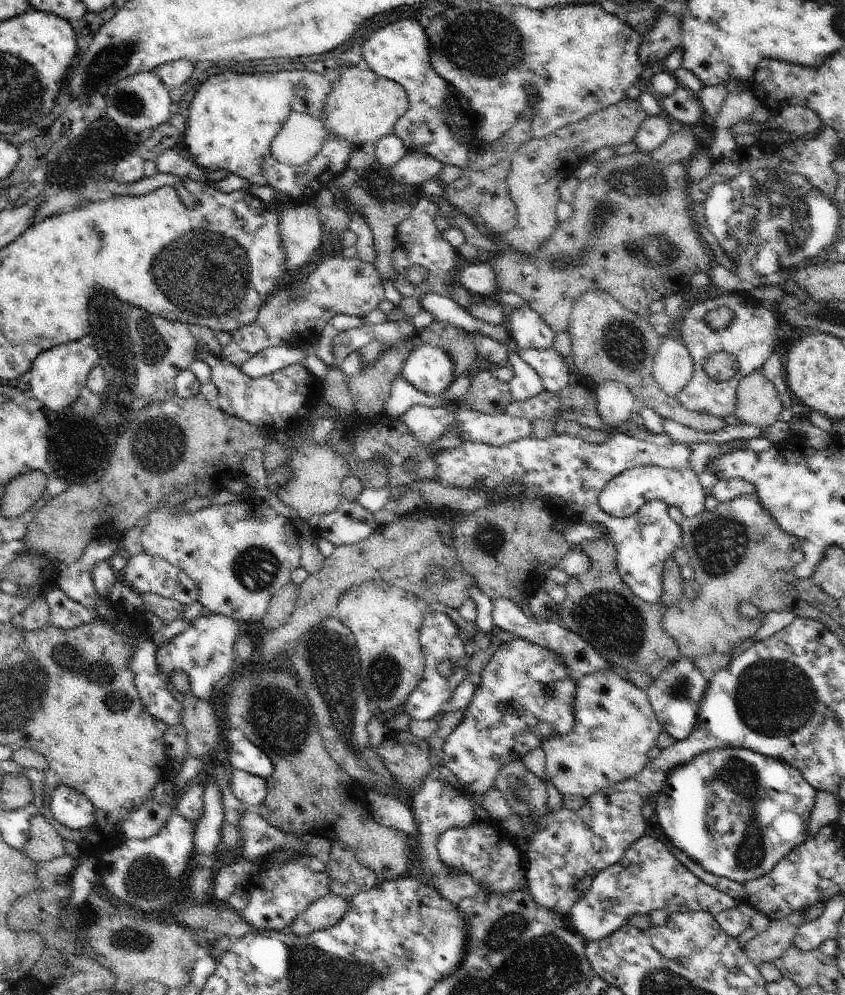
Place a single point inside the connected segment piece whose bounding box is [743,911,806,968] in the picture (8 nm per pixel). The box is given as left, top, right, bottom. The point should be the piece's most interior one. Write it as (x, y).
(767, 946)

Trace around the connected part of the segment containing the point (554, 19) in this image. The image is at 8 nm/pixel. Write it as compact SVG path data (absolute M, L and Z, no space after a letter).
M470 2L438 14L430 20L430 26L425 31L434 70L462 93L482 121L478 141L495 141L510 130L521 115L531 108L528 96L531 91L538 98L533 102L531 128L534 137L542 138L622 100L644 68L638 54L643 39L640 33L624 24L618 16L604 12L600 3L530 10L524 6L514 8L492 6L488 2Z

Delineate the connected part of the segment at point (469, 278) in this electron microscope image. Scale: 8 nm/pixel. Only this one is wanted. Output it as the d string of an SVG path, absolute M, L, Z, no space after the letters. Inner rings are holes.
M482 262L464 267L457 276L457 282L472 295L481 294L493 298L498 293L492 267Z

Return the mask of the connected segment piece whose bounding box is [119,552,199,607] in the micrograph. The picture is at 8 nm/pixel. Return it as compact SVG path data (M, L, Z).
M146 552L128 557L126 566L119 573L137 593L154 592L174 598L184 607L193 604L199 595L196 583L186 571L165 558Z

